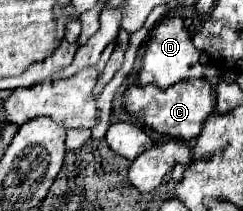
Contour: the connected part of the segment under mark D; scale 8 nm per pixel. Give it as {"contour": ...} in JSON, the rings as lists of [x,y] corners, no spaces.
{"contour":[[[164,17],[152,31],[150,43],[142,61],[140,69],[140,83],[142,85],[158,85],[160,89],[168,89],[170,85],[184,81],[184,79],[200,79],[200,77],[218,77],[220,71],[216,65],[200,63],[200,51],[192,47],[192,35],[184,27],[184,21],[180,17]]]}

